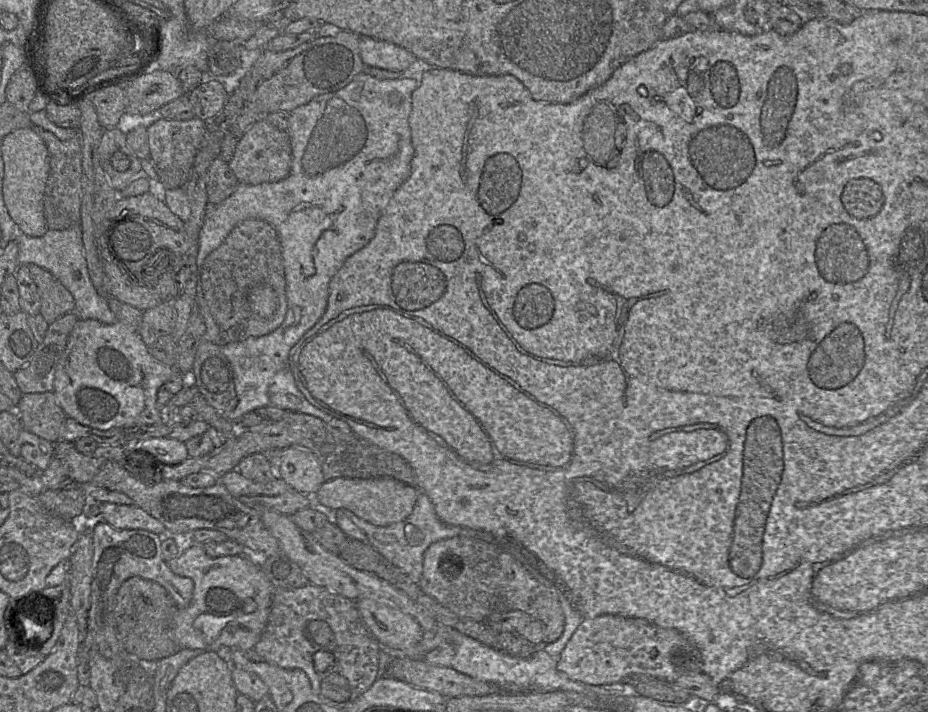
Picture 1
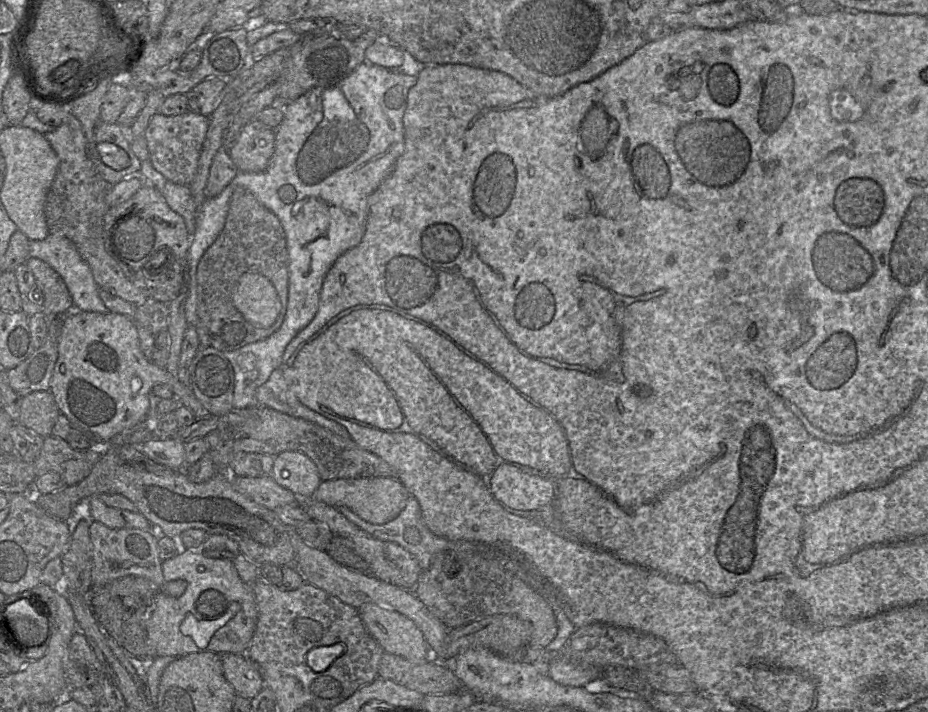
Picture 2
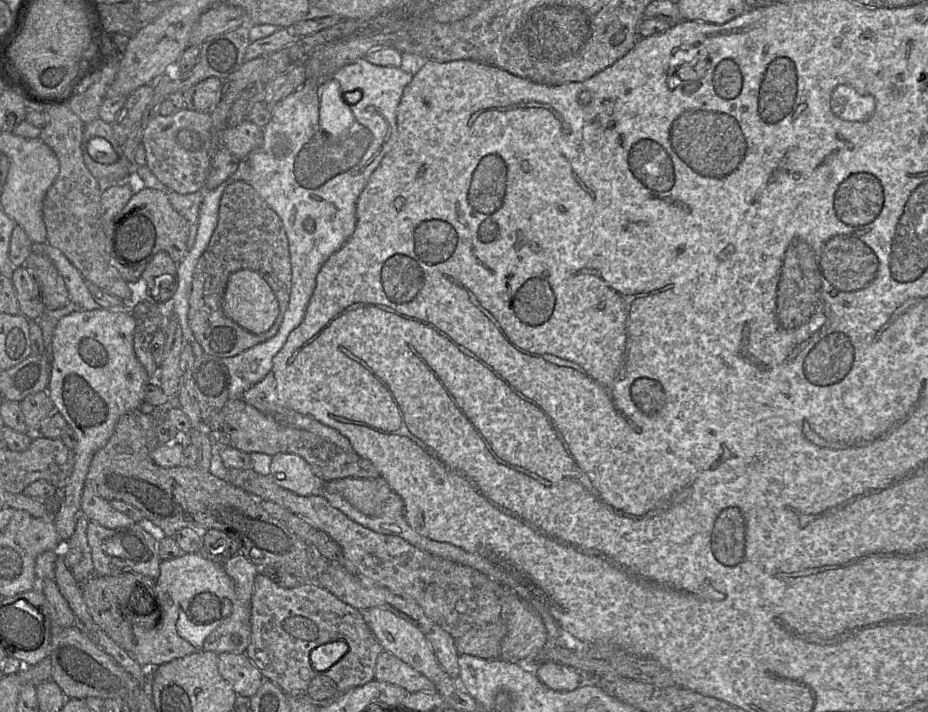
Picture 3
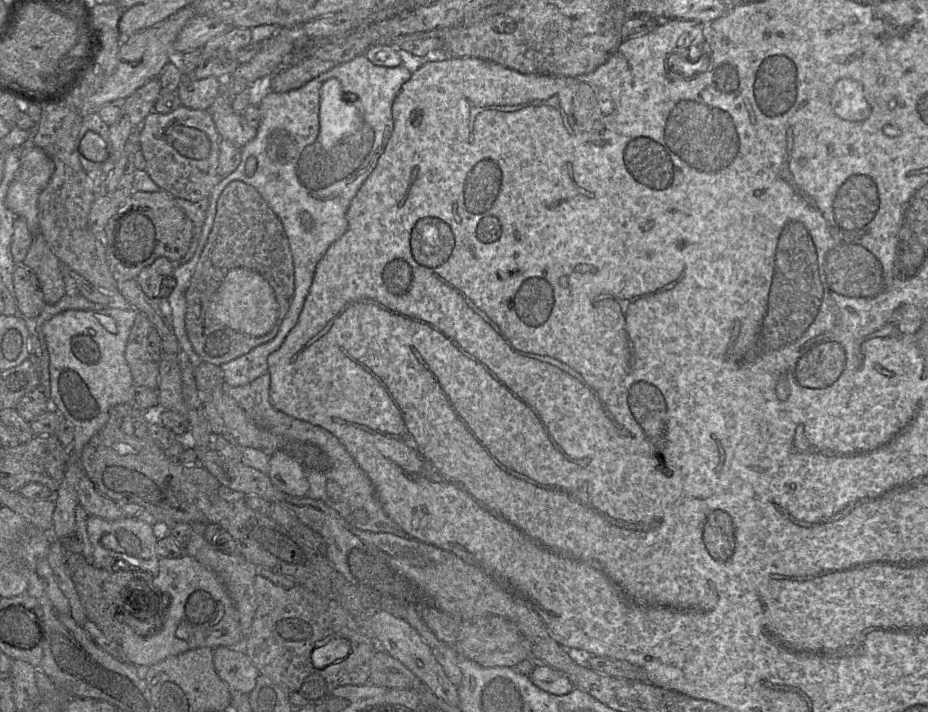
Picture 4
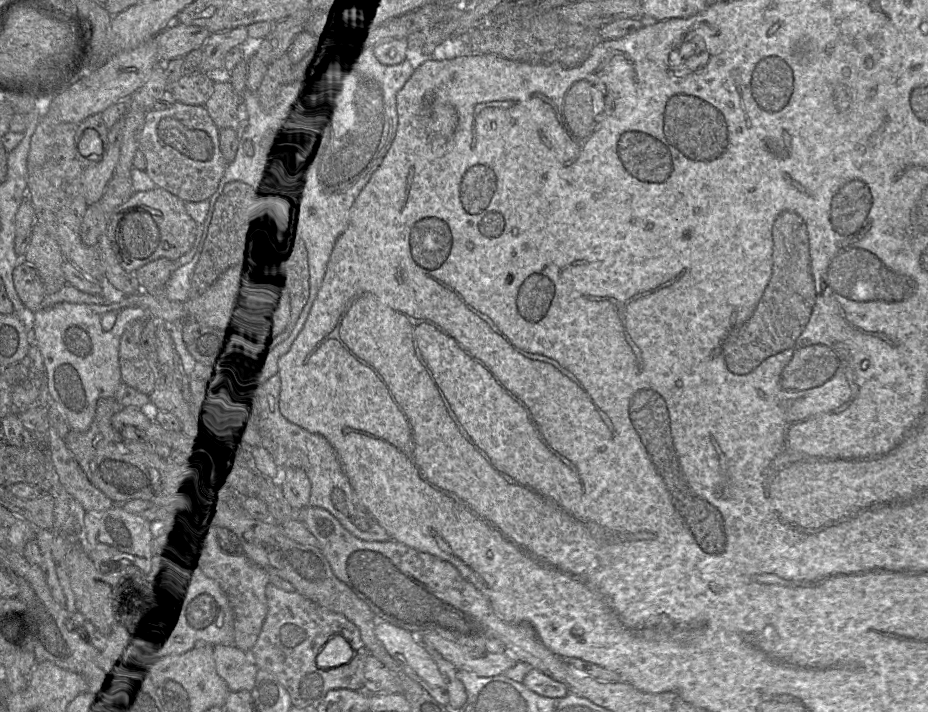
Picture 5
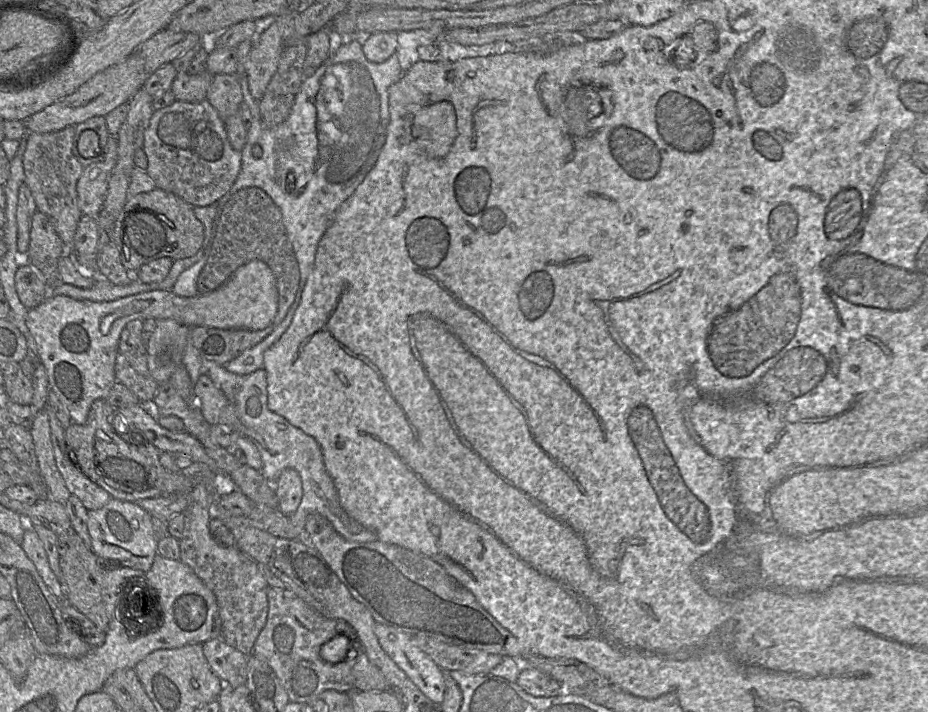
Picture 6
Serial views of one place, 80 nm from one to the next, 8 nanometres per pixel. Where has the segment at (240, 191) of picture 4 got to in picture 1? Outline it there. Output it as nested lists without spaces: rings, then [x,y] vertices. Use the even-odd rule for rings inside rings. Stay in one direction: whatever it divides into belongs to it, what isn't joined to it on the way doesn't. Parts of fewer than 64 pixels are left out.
[[[260,219],[238,223],[222,244],[205,258],[200,270],[200,284],[211,316],[220,331],[221,347],[276,330],[286,316],[287,296],[281,244],[274,227]],[[260,284],[271,286],[278,297],[278,308],[270,319],[259,318],[249,305],[249,290]]]

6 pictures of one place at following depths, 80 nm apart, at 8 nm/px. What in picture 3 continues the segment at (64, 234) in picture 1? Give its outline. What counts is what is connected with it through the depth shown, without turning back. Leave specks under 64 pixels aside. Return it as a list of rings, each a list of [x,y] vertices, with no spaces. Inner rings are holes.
[[[48,243],[34,245],[37,251],[43,251],[54,263],[65,282],[70,302],[83,310],[94,310],[100,307],[89,292],[85,278],[59,249]]]

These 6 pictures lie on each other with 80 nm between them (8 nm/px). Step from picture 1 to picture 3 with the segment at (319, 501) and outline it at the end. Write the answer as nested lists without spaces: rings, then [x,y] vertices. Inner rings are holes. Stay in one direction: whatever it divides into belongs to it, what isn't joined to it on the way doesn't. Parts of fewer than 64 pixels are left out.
[[[340,478],[324,486],[329,493],[339,494],[354,508],[367,516],[380,516],[384,503],[393,492],[382,478]]]

